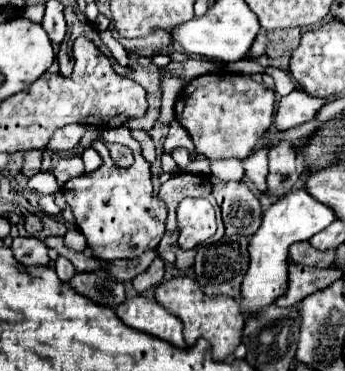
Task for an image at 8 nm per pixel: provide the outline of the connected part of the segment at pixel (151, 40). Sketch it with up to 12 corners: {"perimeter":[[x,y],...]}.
{"perimeter":[[152,31],[138,39],[116,35],[128,53],[154,57],[172,41],[166,31]]}

